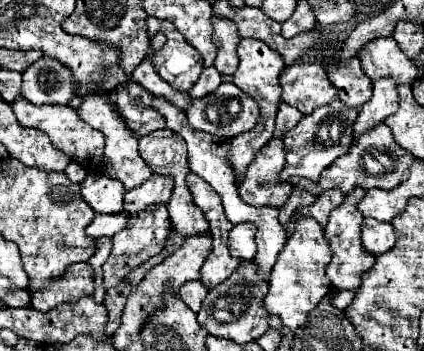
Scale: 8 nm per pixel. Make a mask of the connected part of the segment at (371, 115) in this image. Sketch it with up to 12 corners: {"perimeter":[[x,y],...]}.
{"perimeter":[[391,78],[373,82],[373,96],[361,106],[355,138],[399,108]]}

